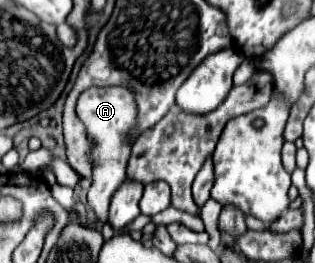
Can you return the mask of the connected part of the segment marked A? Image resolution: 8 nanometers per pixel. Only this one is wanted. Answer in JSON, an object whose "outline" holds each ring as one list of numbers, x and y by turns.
{"outline":[[90,87,86,89,76,105,76,113,80,121,88,127,88,137,96,141,94,147,94,157,96,157,96,167,94,167,94,177,92,177,92,187,88,189,88,207,94,211,96,219,100,223,108,223,108,207,112,195,118,191,120,183,126,179,126,163,130,155,130,145,124,143,128,135,128,129,136,123,136,103,132,91,126,87]]}

